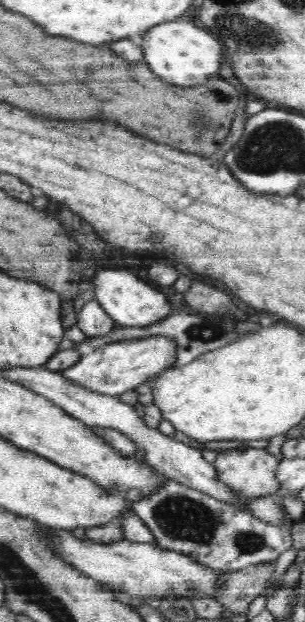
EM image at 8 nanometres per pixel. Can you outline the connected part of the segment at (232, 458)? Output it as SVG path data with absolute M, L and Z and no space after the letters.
M242 447L219 453L213 465L216 469L216 477L231 493L244 500L257 500L259 497L274 496L277 490L281 489L282 484L279 484L278 480L280 462L279 458L272 456L265 449Z

